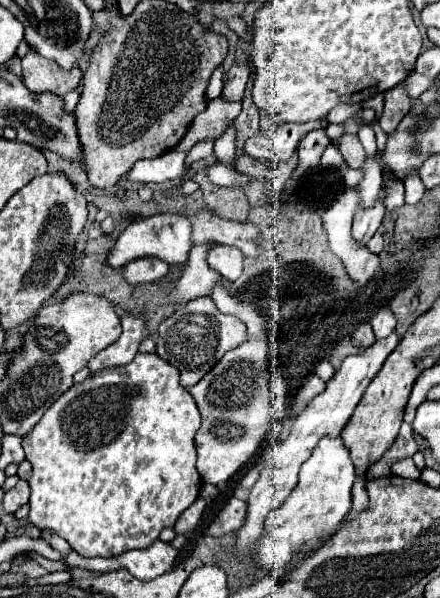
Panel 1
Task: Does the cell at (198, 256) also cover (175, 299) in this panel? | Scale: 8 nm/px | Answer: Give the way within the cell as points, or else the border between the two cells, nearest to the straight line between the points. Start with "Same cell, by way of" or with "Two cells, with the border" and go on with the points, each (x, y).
Same cell, by way of (190, 278)

